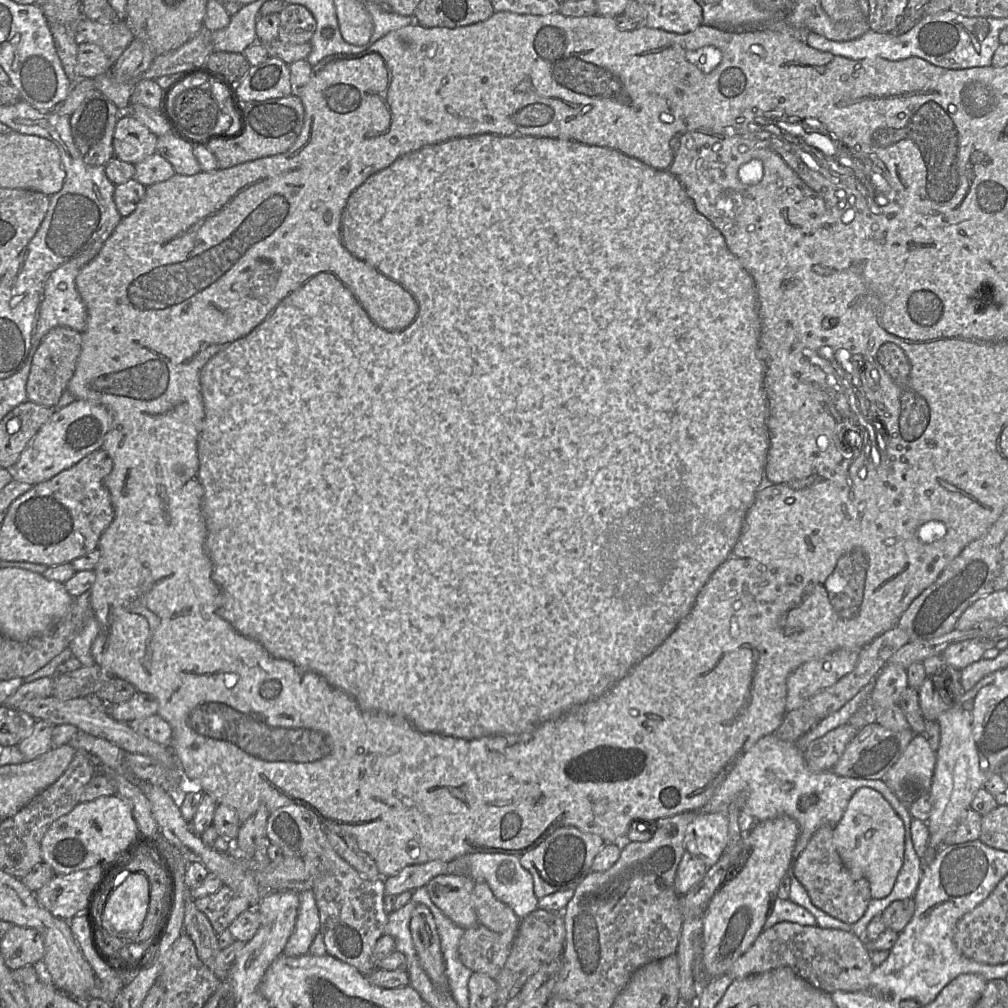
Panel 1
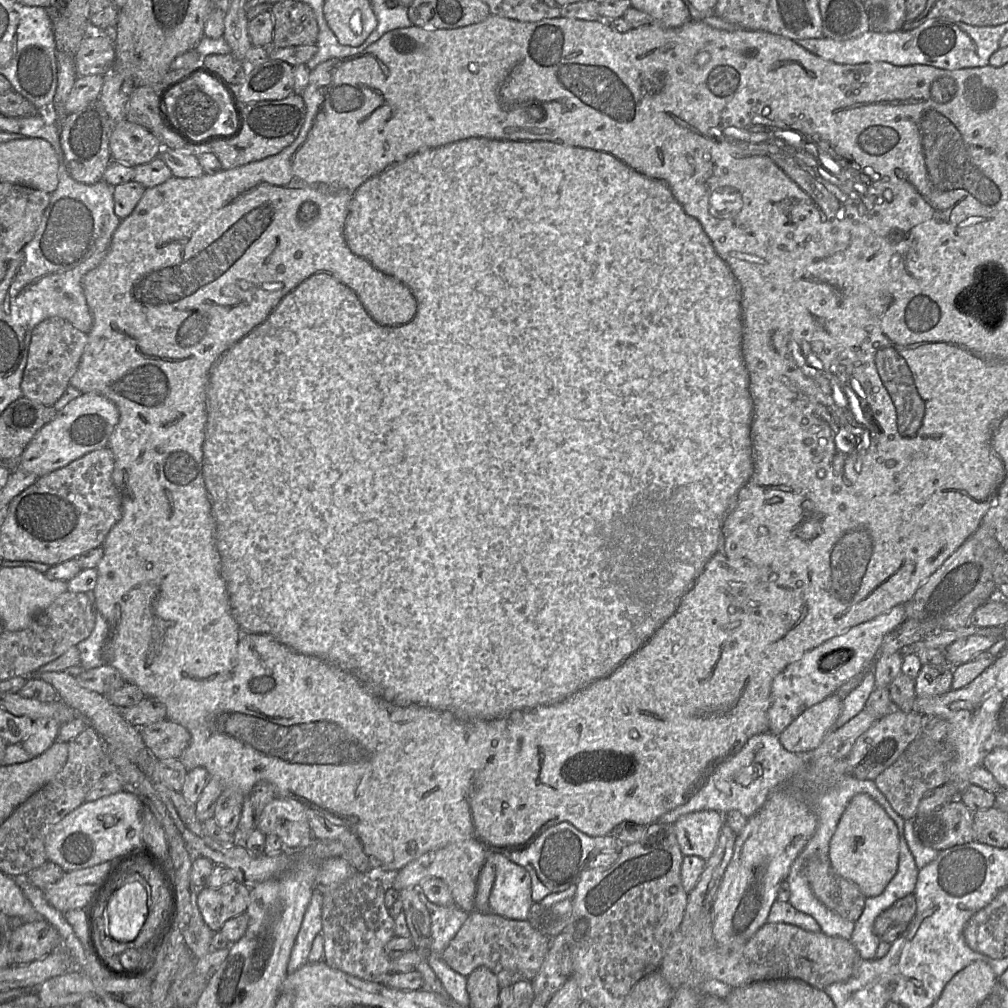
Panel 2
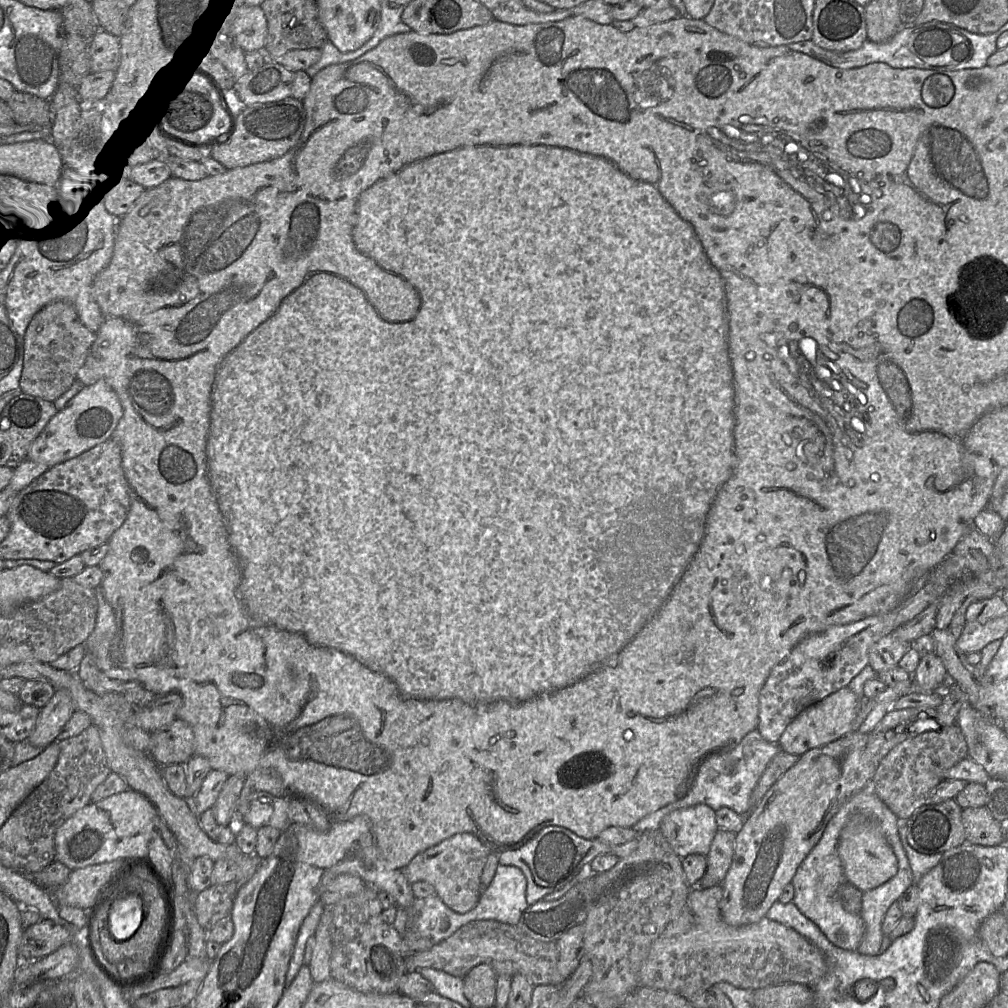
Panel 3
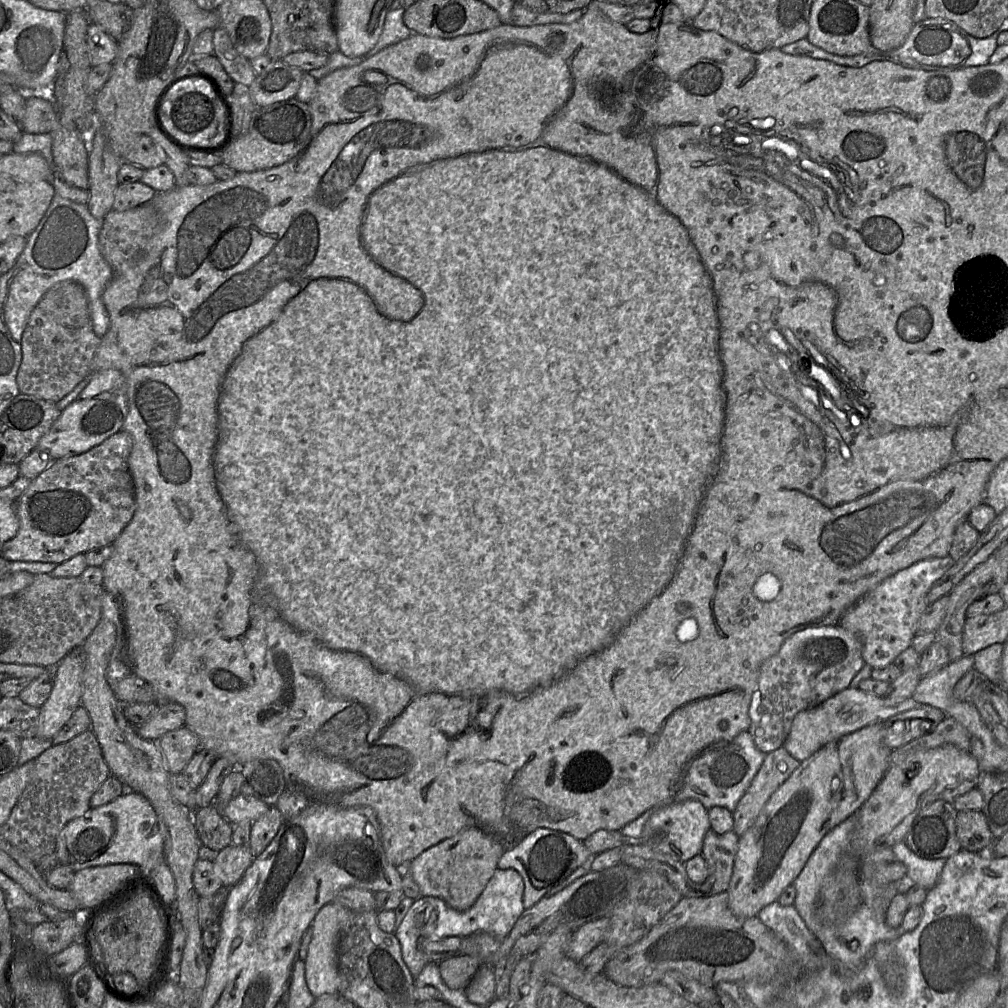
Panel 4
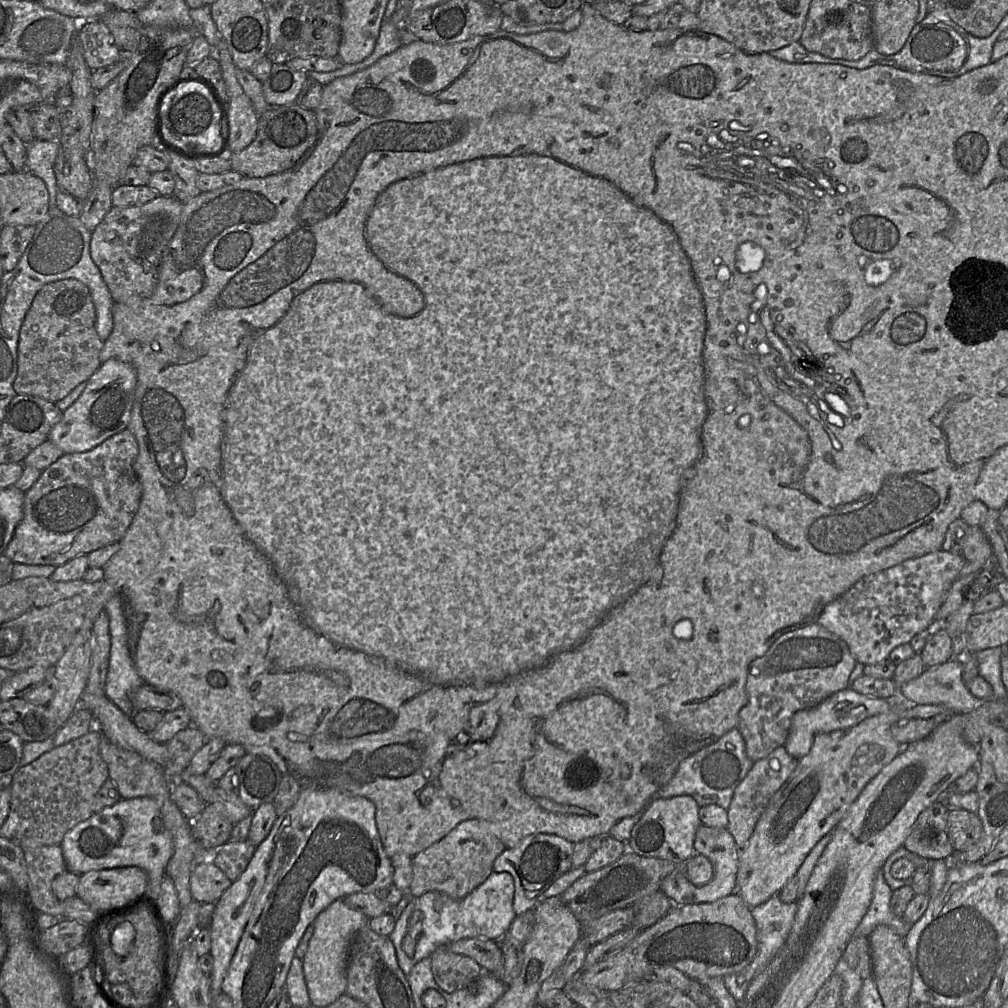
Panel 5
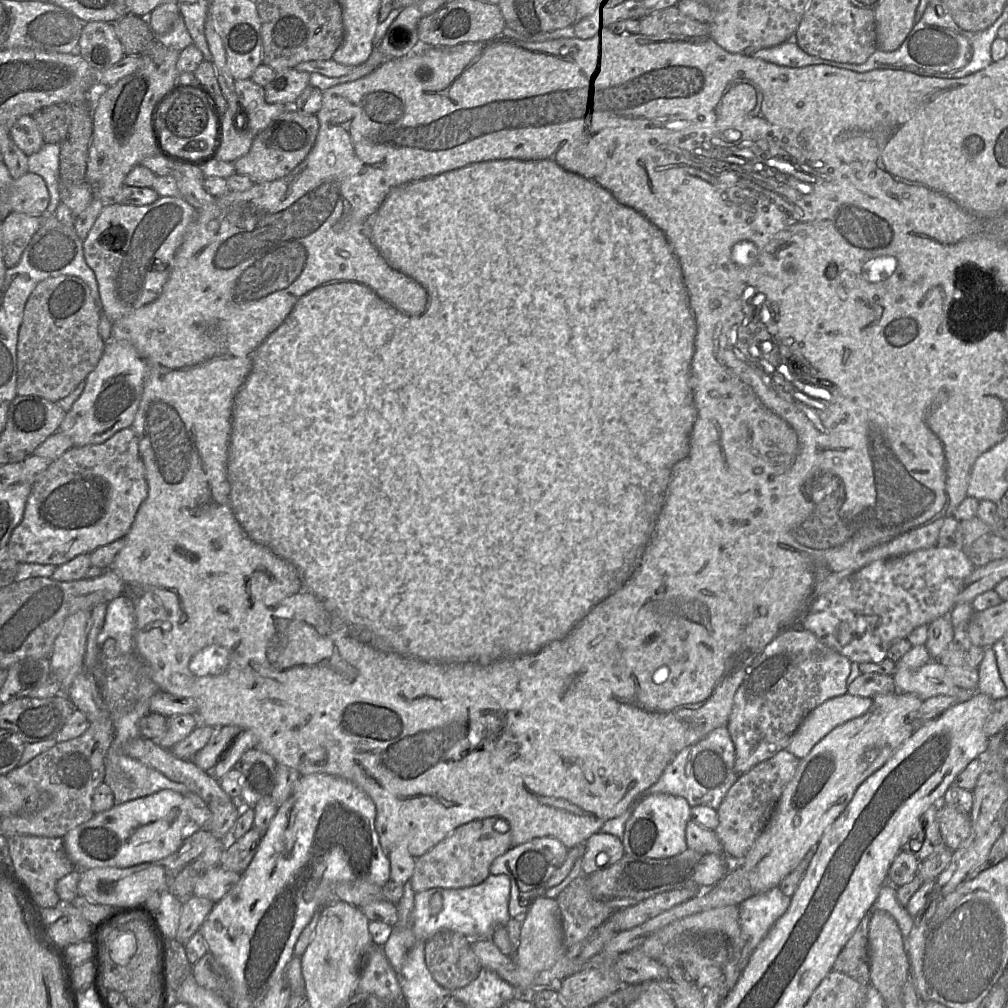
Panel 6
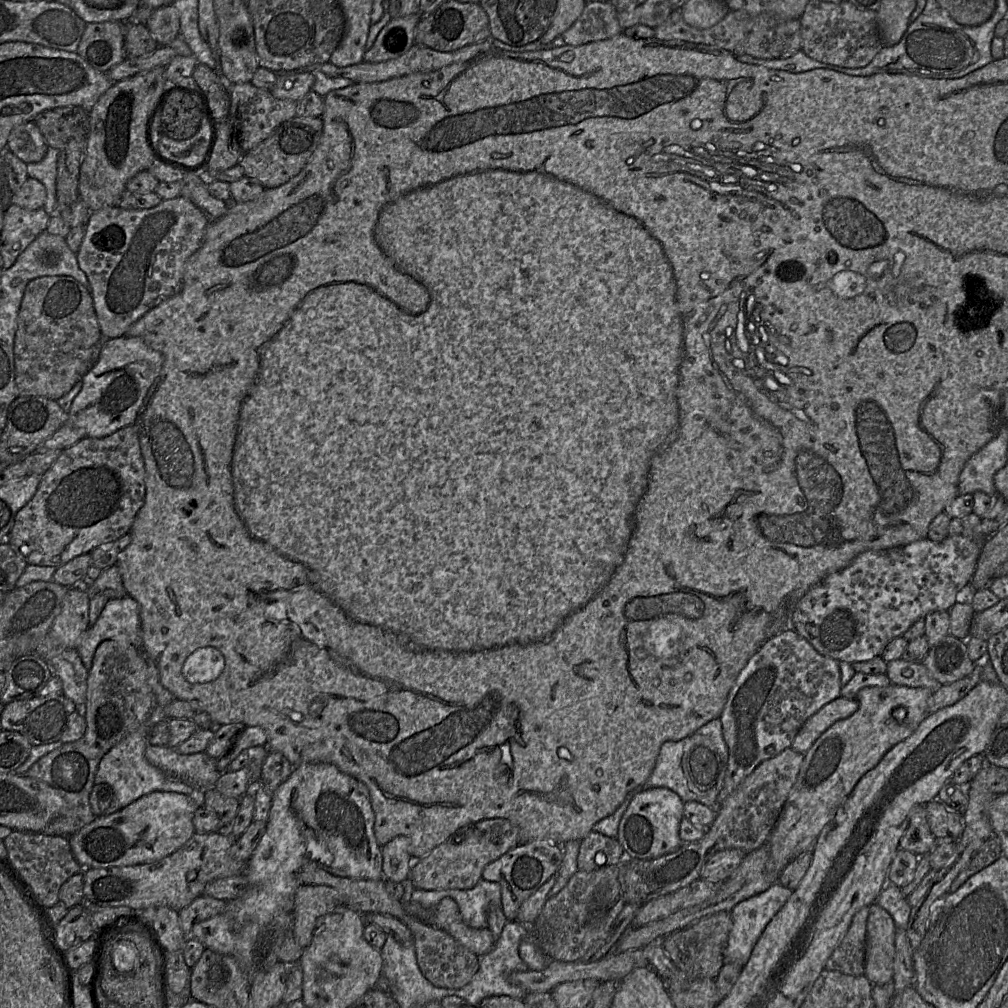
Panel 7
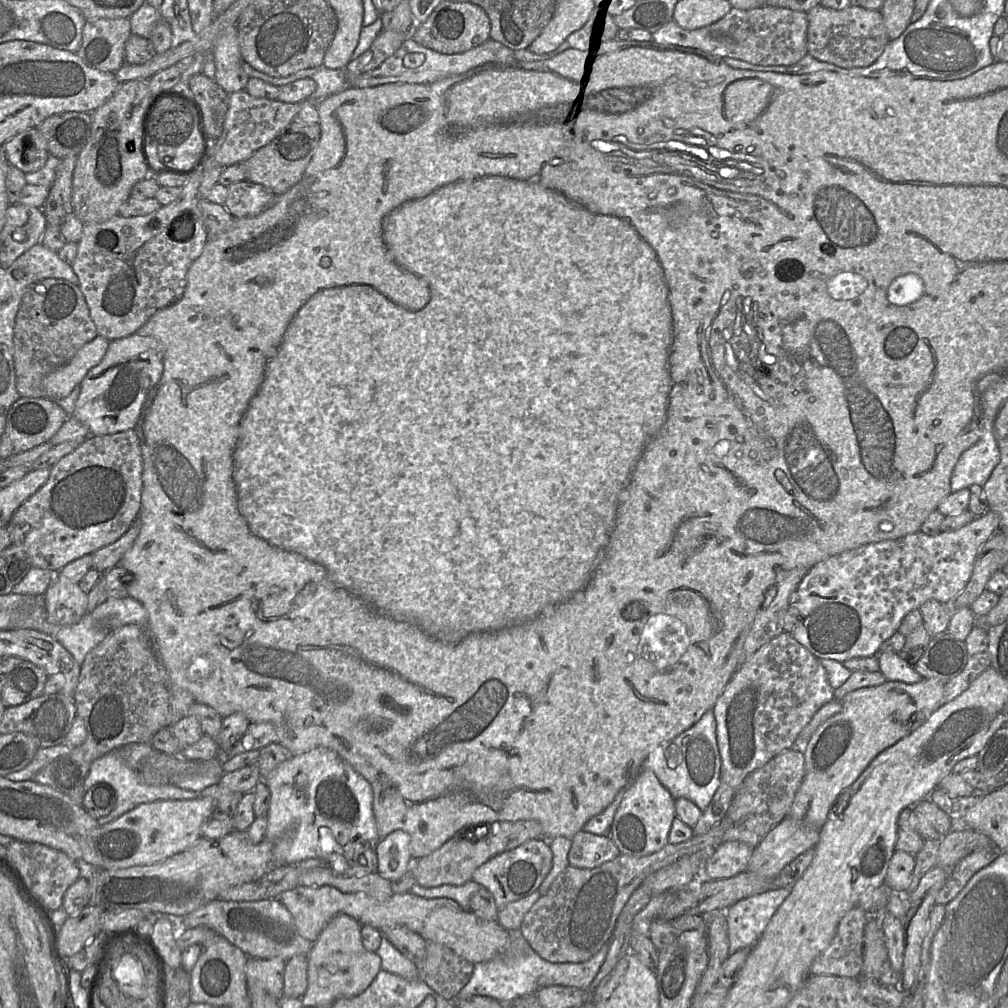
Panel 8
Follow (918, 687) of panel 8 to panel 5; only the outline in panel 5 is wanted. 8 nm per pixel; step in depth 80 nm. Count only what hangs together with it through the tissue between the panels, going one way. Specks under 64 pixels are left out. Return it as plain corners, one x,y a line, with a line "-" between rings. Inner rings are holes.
892,701
892,709
886,713
866,718
851,728
815,737
810,752
799,759
790,778
774,794
747,845
740,851
734,893
737,893
749,908
758,906
778,894
786,883
796,876
814,846
826,834
832,833
867,783
900,753
902,744
893,738
891,727
898,719
900,711
907,706
911,704
896,705

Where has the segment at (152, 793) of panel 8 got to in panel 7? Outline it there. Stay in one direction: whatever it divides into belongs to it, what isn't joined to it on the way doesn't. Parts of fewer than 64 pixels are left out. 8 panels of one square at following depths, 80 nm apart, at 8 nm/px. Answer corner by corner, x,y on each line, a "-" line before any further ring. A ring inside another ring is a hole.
160,705
154,706
144,723
110,749
101,759
94,779
95,785
100,783
108,784
113,790
112,803
103,815
120,811
139,798
158,791
176,792
189,797
198,797
199,804
203,804
203,791
194,789
178,778
166,775
149,764
145,757
145,750
149,745
147,736
151,728
161,721
163,717
163,707
160,707

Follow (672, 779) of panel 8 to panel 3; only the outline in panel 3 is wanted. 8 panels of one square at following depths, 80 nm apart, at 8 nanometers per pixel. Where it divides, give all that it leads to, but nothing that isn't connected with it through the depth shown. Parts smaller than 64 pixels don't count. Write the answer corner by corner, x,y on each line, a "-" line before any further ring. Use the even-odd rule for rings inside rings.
759,731
749,732
734,747
709,755
699,766
692,786
687,794
676,802
659,809
649,820
650,831
658,830
663,818
674,810
706,804
717,811
728,807
734,812
747,816
751,812
750,796
771,759
781,751
778,743
765,740

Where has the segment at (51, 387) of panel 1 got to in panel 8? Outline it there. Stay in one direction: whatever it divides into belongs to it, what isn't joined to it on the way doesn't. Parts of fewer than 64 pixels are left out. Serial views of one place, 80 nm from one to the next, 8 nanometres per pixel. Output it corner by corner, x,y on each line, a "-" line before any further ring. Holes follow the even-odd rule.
46,278
31,284
22,297
14,325
13,362
15,386
20,397
44,397
44,377
68,363
83,345
97,335
85,297
77,284
59,278

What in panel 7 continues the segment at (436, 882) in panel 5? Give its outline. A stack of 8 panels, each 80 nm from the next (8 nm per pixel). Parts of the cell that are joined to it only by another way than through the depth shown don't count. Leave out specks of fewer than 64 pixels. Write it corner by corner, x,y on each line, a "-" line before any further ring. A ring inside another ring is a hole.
505,818
484,819
463,826
453,837
413,862
409,879
423,890
470,889
482,878
486,865
520,844
519,828

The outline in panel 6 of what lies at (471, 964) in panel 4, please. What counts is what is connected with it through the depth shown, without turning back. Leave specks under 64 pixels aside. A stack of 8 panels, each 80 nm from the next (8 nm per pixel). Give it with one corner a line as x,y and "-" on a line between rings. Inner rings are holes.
441,930
424,942
426,966
442,987
462,988
478,976
482,966
470,941
458,933

